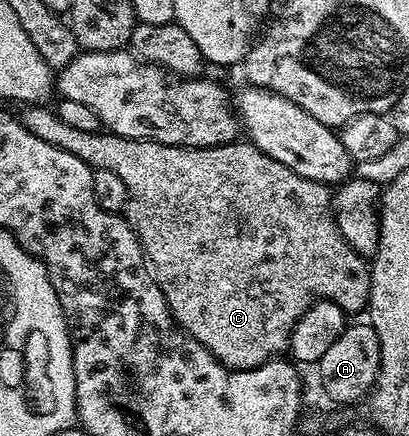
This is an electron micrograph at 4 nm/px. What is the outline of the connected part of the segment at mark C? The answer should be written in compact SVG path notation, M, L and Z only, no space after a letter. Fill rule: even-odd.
M28 104L18 113L19 120L29 130L29 134L37 134L49 146L57 146L69 154L73 154L81 162L85 162L92 170L113 170L125 182L125 190L129 190L129 198L125 209L127 224L137 234L137 238L143 247L143 254L147 257L147 263L154 275L157 286L167 303L167 309L171 311L171 319L178 327L182 328L187 335L205 346L219 359L226 368L256 368L274 360L280 354L288 351L291 343L291 331L297 326L297 322L305 314L305 310L312 308L318 300L328 300L348 314L354 314L368 307L371 298L371 270L368 261L345 242L341 230L335 221L333 211L333 192L330 187L321 182L313 182L293 170L289 166L281 166L269 154L255 147L250 142L232 142L230 144L218 144L212 148L180 148L178 144L158 144L152 140L130 140L124 136L116 136L114 132L100 130L77 130L74 126L68 126L61 122L58 111L47 109L43 104Z

